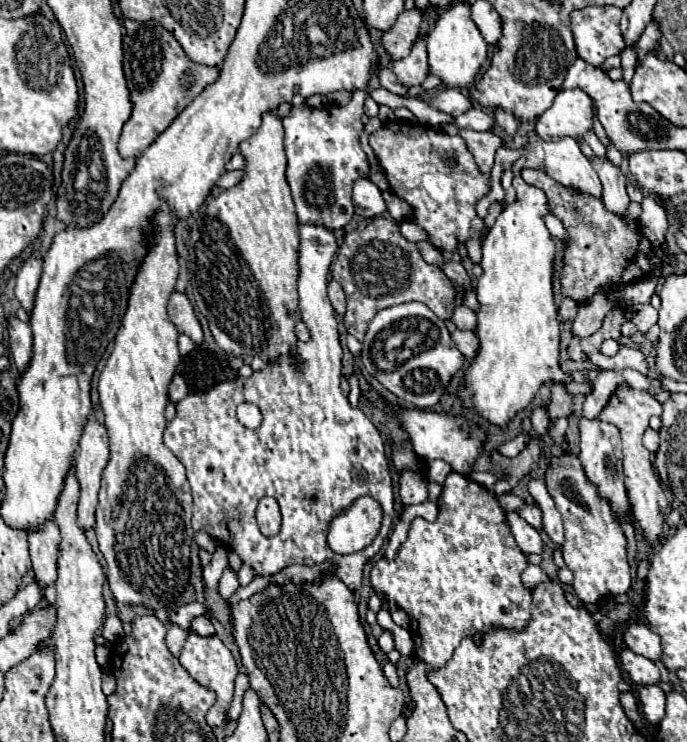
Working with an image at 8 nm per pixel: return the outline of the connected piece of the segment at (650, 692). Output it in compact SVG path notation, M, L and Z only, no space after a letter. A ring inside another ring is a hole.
M643 685L639 689L643 715L649 723L657 725L665 715L665 693L659 685Z

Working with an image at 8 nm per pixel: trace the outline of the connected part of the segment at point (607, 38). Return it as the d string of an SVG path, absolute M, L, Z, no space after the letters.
M585 7L571 11L571 31L579 57L599 67L607 57L619 55L625 49L619 19L621 11L617 7Z

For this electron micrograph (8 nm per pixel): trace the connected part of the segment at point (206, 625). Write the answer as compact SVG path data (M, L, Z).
M201 615L201 617L195 617L195 619L193 619L193 623L191 623L191 631L193 631L193 633L197 633L197 635L201 635L201 637L215 635L213 623L211 623L205 615Z

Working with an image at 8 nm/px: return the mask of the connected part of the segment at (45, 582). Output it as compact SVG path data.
M47 523L39 531L29 531L29 551L31 551L35 581L43 585L43 589L57 581L59 541L61 535L55 523Z

